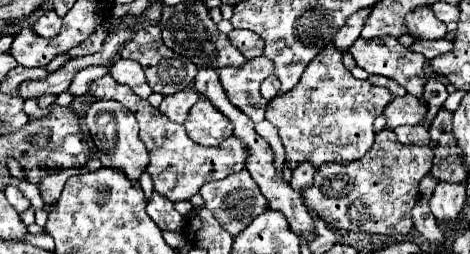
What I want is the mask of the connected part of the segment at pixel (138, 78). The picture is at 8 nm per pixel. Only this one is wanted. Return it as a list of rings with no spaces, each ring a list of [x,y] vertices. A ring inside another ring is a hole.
[[[118,60],[112,68],[110,68],[110,74],[114,76],[116,82],[120,84],[126,84],[130,86],[140,98],[148,98],[152,94],[152,88],[148,86],[146,82],[146,76],[144,76],[144,70],[138,62],[134,60]]]

